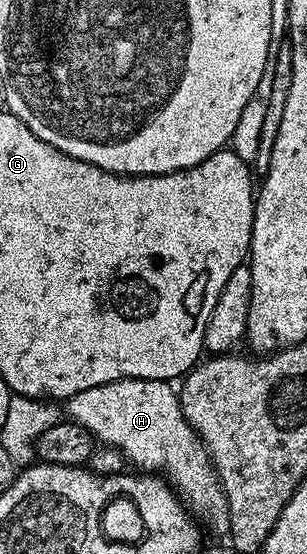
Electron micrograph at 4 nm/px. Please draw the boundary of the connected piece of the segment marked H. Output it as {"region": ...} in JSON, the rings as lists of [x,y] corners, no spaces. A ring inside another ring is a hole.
{"region":[[[125,378],[108,384],[100,384],[96,388],[88,388],[76,396],[72,396],[65,403],[69,421],[83,426],[89,434],[103,447],[114,447],[122,453],[131,467],[139,471],[161,476],[170,483],[171,490],[177,494],[183,506],[200,520],[201,525],[207,531],[214,534],[229,535],[230,513],[228,512],[228,500],[214,471],[214,465],[210,462],[210,454],[206,445],[199,438],[198,433],[188,424],[188,420],[182,411],[182,399],[179,391],[174,390],[169,381],[148,380],[147,378]]]}

